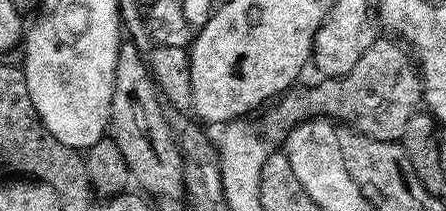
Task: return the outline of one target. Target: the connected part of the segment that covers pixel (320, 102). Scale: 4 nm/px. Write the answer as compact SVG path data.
M387 35L373 42L369 51L357 59L353 71L343 77L319 79L308 89L298 89L275 103L280 105L272 104L266 110L267 118L261 121L261 129L268 142L282 142L300 121L308 120L312 115L326 115L332 122L363 133L374 141L399 141L409 119L413 119L423 105L423 82L412 54L398 40Z

